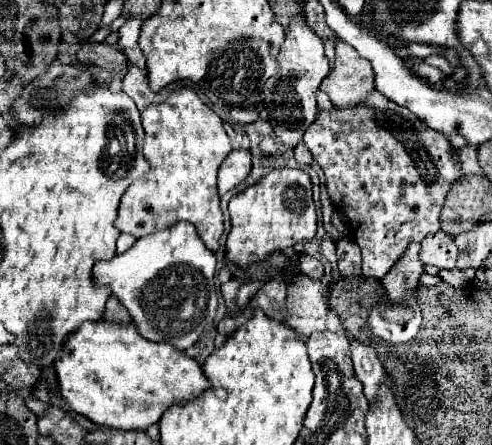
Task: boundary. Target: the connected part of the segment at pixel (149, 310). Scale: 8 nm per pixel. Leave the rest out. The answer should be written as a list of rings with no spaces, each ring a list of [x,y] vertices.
[[[187,221],[145,235],[125,253],[93,265],[93,279],[99,285],[109,283],[119,301],[129,309],[141,335],[151,341],[165,341],[179,351],[189,349],[215,317],[217,293],[213,275],[215,253],[203,245],[195,227]]]

